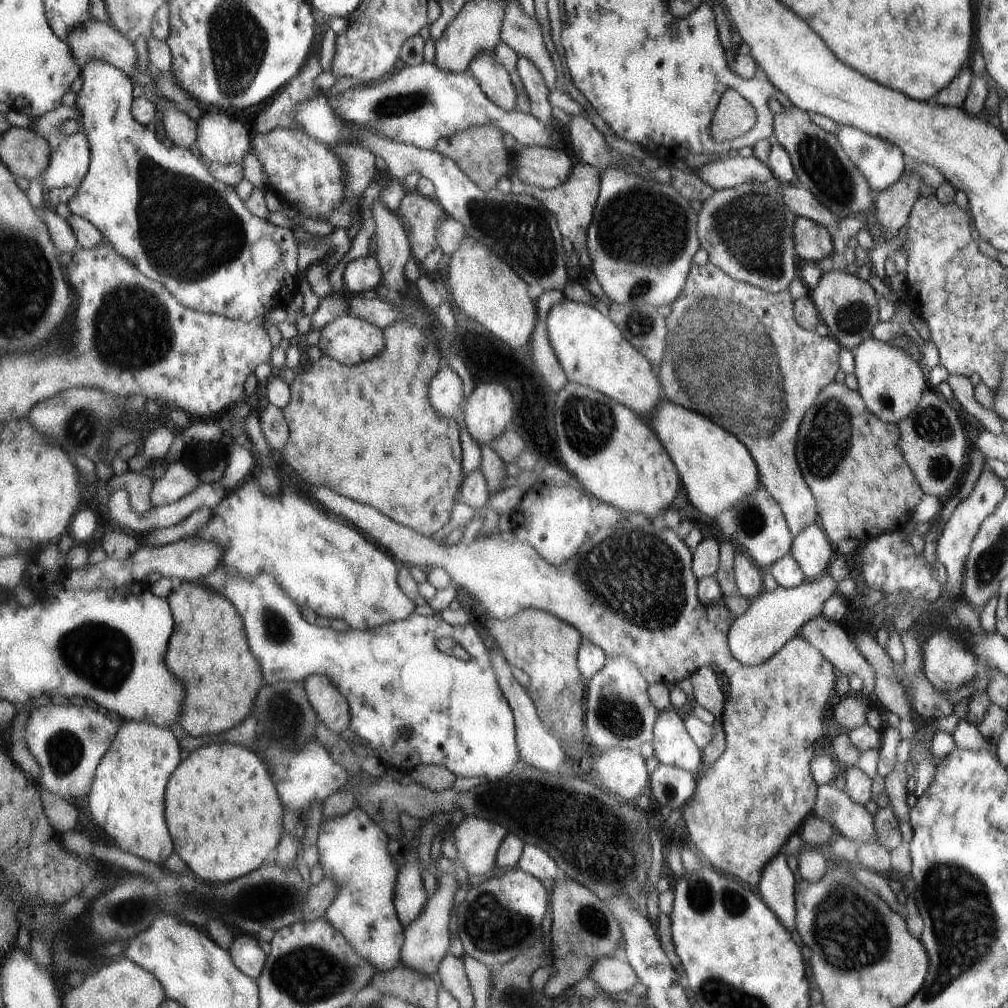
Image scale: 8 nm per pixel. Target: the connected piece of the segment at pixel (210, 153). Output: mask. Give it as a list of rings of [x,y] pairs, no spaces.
[[[212,110],[201,116],[197,151],[205,160],[214,163],[245,163],[254,152],[253,134],[244,122],[228,114]]]

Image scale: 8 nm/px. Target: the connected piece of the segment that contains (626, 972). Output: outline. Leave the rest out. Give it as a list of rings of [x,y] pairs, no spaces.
[[[614,957],[600,959],[591,968],[590,975],[594,978],[596,987],[603,992],[620,994],[643,989],[642,980],[634,966],[630,962],[623,962],[622,959]]]

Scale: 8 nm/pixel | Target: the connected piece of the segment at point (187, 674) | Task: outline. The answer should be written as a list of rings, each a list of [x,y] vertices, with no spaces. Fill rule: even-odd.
[[[201,581],[183,582],[181,587],[170,595],[169,603],[176,616],[176,624],[180,624],[180,628],[176,628],[174,650],[172,650],[174,656],[168,656],[168,662],[172,664],[172,670],[182,680],[186,680],[186,686],[188,686],[188,704],[182,716],[182,724],[194,737],[212,734],[212,732],[214,734],[226,732],[236,724],[244,722],[248,716],[252,716],[254,702],[264,684],[264,672],[262,672],[260,660],[254,656],[248,644],[244,618],[240,616],[232,600]]]

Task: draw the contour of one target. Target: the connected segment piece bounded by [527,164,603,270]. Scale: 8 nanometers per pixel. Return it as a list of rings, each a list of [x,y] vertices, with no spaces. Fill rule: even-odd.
[[[578,164],[575,166],[575,173],[572,179],[568,180],[568,184],[564,184],[564,187],[554,190],[544,190],[543,188],[527,189],[557,216],[563,235],[571,240],[578,256],[580,256],[582,268],[590,270],[593,268],[594,260],[591,257],[588,244],[589,230],[594,222],[595,212],[601,196],[603,185],[603,176],[601,174],[602,172],[596,166]]]

